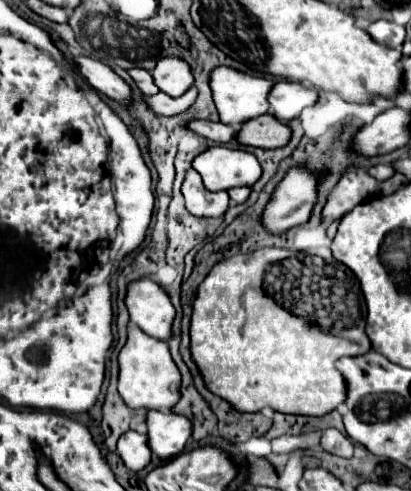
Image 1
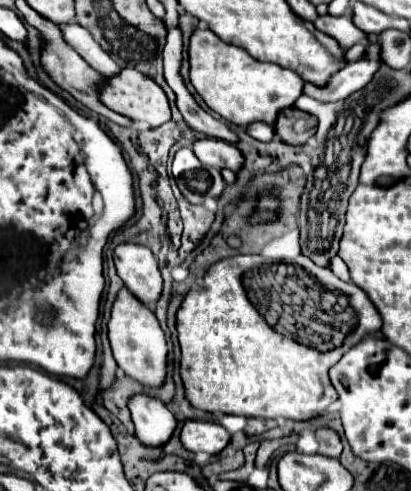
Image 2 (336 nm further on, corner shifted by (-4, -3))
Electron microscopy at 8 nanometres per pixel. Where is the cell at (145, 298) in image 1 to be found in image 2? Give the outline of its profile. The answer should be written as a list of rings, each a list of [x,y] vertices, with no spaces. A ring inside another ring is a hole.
[[[120,243],[114,263],[124,285],[146,305],[154,305],[162,291],[162,277],[152,251],[140,243]]]

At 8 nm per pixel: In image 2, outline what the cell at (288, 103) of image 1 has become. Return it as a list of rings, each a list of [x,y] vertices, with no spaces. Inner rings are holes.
[[[370,43],[366,47],[366,53],[360,61],[356,63],[348,63],[342,71],[338,71],[332,81],[324,87],[318,89],[312,83],[304,85],[304,93],[318,99],[318,101],[338,101],[338,99],[346,99],[350,97],[354,91],[364,89],[364,85],[368,85],[368,81],[374,79],[374,75],[380,71],[380,67],[384,65],[382,59],[382,49],[378,43]]]

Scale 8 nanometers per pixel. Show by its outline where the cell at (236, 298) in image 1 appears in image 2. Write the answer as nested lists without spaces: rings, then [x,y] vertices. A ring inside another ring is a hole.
[[[236,255],[214,263],[204,275],[202,289],[190,291],[176,313],[180,377],[186,399],[194,409],[208,413],[222,411],[228,415],[260,419],[286,417],[294,421],[312,419],[338,399],[328,377],[330,367],[336,365],[340,357],[362,337],[372,331],[380,331],[382,317],[358,285],[340,281],[330,269],[316,267],[312,259],[308,259],[308,273],[300,265],[284,261],[264,259],[260,267],[252,269],[252,265],[260,265],[260,255]]]

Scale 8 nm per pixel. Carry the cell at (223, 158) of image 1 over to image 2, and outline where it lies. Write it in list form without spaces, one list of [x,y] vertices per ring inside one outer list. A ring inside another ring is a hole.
[[[204,137],[194,141],[192,145],[196,157],[200,161],[204,161],[204,165],[216,165],[218,169],[232,169],[238,171],[244,163],[242,153],[238,151],[238,147],[234,147],[232,143],[224,143],[220,139],[212,139],[212,137]]]

